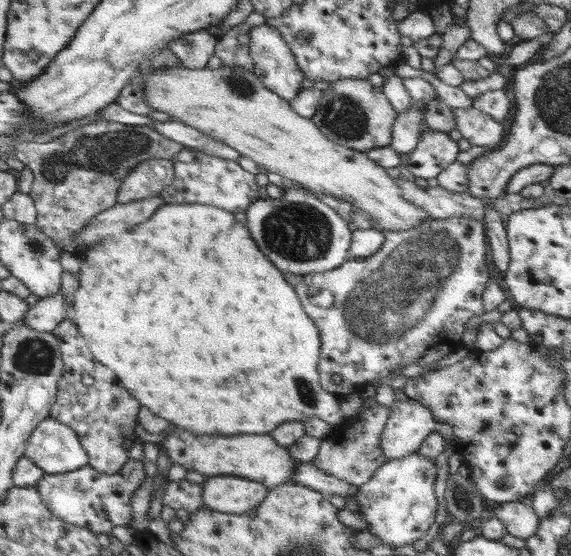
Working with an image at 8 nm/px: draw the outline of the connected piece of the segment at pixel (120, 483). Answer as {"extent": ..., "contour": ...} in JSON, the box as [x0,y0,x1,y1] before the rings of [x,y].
{"extent":[37,461,147,535],"contour":[[[129,461],[119,473],[103,473],[91,463],[67,475],[45,475],[37,485],[47,509],[61,521],[87,527],[97,535],[111,535],[115,527],[133,525],[133,495],[147,483],[147,467],[143,461]]]}

